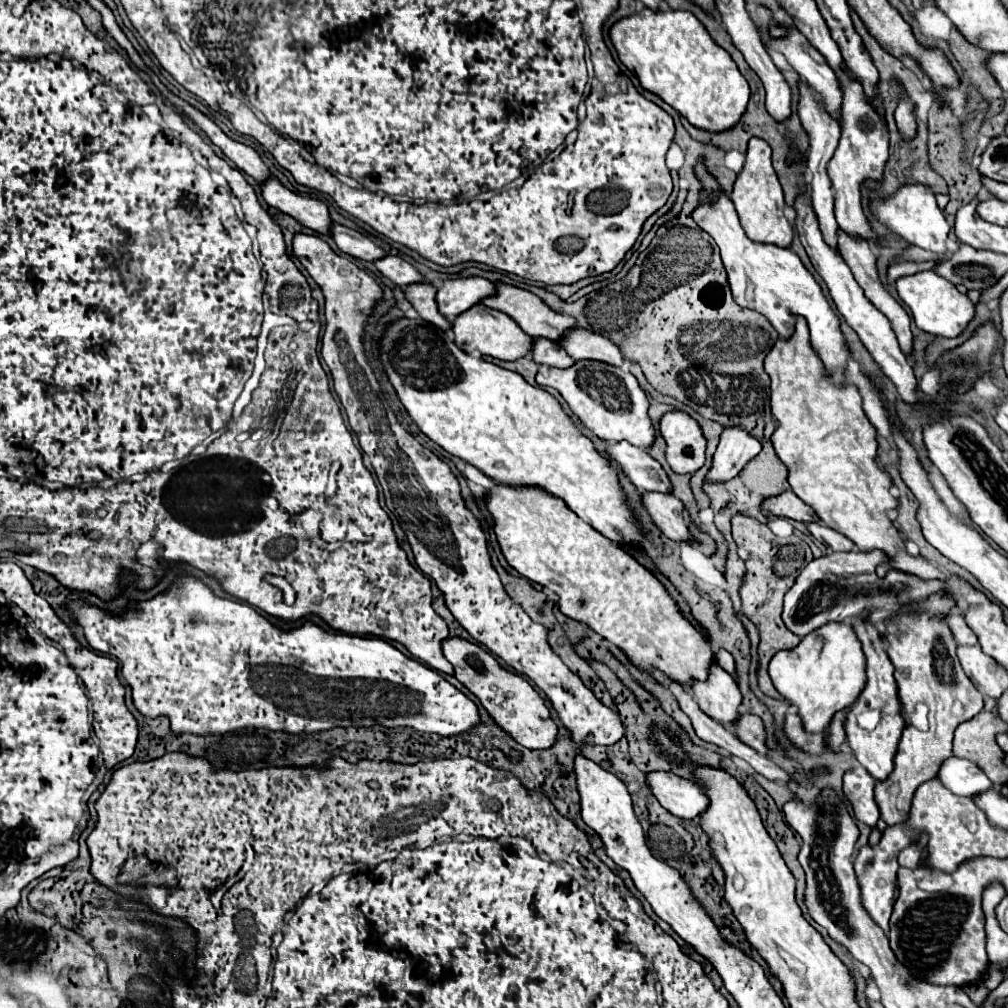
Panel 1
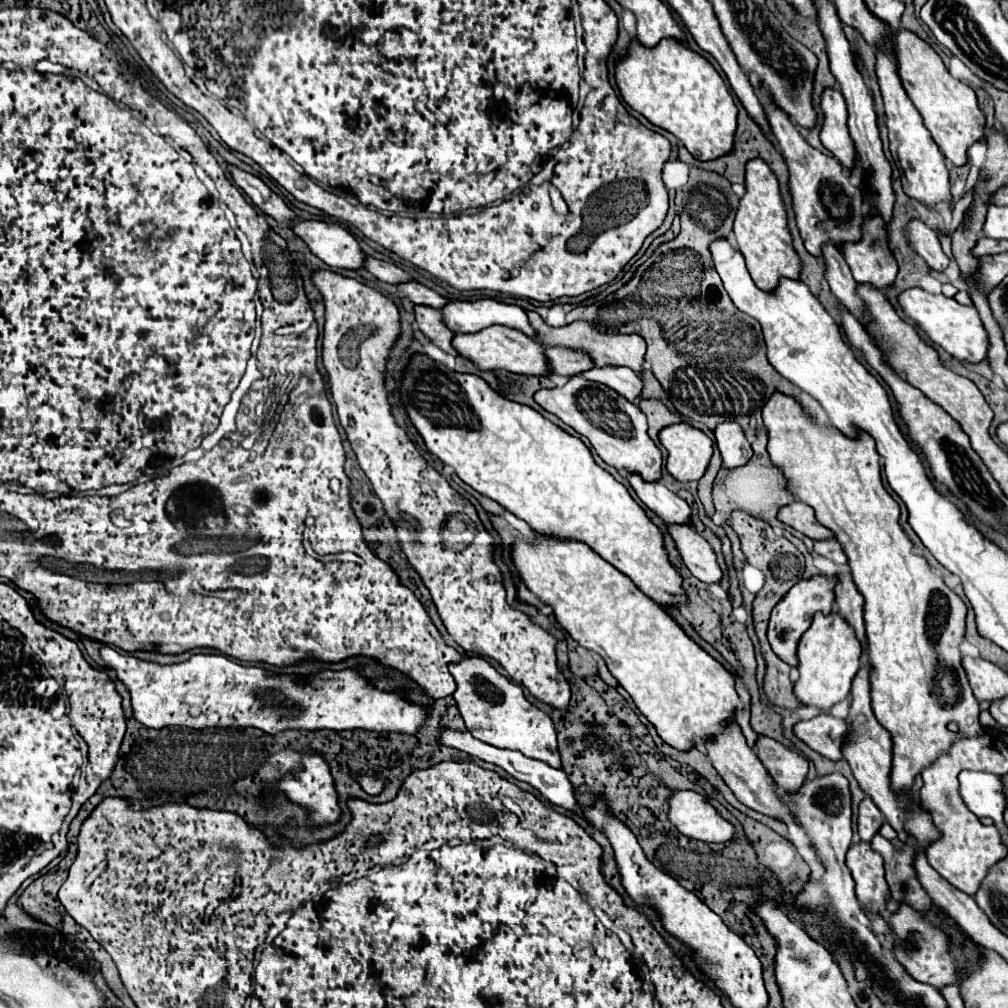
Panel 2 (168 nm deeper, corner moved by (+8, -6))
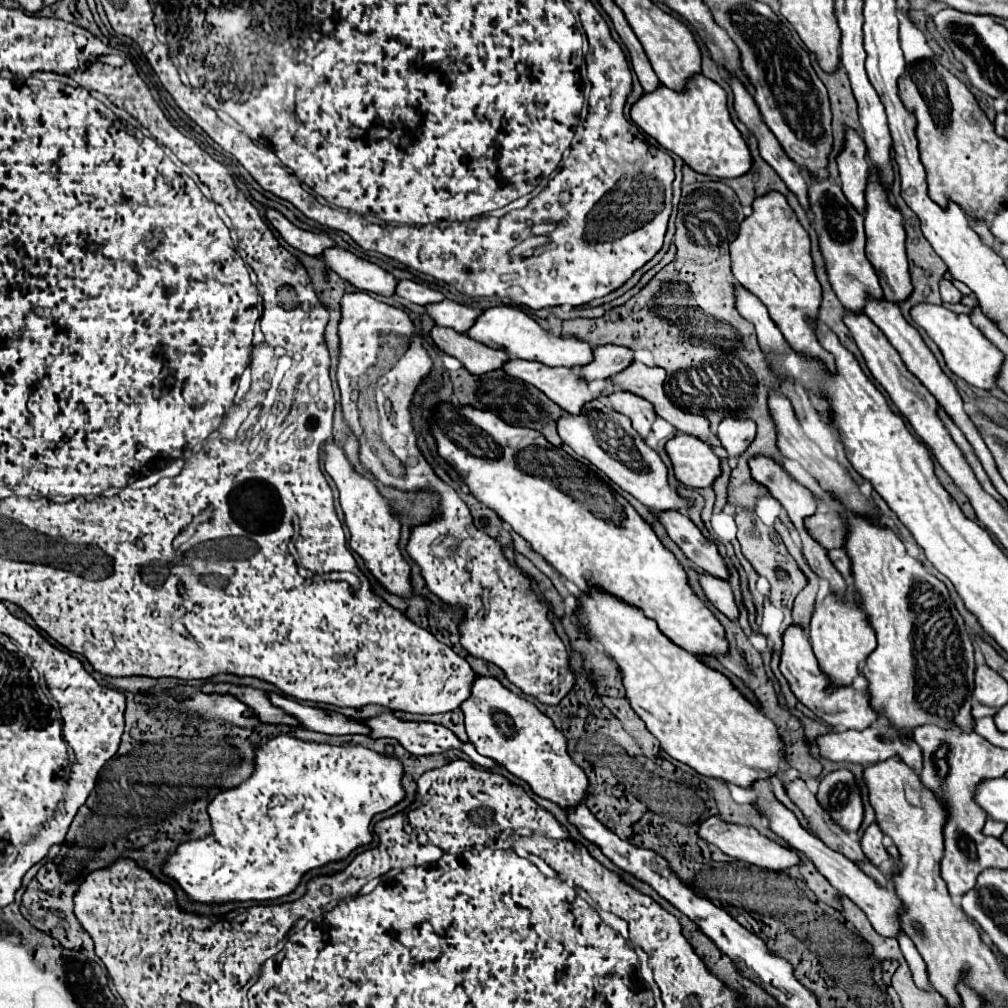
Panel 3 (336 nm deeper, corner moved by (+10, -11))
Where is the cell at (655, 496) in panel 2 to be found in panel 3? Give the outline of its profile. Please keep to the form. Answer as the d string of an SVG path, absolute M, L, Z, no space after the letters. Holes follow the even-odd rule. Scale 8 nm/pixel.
M664 510L656 516L658 522L666 528L668 536L680 546L688 560L692 560L698 568L728 580L728 568L722 556L716 550L716 544L706 540L696 524L678 510Z

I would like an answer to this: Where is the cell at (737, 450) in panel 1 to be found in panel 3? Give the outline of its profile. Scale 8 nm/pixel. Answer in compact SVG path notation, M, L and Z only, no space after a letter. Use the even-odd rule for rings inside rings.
M724 418L718 426L718 438L728 458L738 458L746 452L756 436L756 426L752 420L736 420Z

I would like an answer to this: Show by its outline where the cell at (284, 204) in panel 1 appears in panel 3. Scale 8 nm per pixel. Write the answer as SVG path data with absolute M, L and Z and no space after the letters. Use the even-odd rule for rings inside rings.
M332 246L322 252L322 258L330 270L334 270L340 278L348 280L358 290L384 294L384 296L394 294L396 278L392 274L384 272L380 266L376 266L364 258L358 258L350 250Z

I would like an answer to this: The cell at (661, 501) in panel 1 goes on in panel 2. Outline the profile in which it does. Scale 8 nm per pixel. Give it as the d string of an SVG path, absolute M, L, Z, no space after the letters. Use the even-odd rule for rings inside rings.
M672 525L668 527L668 531L690 573L702 583L708 583L708 585L720 583L722 569L716 563L716 553L712 551L712 547L694 529Z

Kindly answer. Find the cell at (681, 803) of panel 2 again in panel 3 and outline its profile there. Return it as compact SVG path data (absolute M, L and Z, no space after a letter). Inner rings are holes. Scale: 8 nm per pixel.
M710 816L706 820L702 820L698 824L698 836L710 844L710 846L716 846L720 848L724 854L736 858L736 860L742 860L742 862L748 862L748 864L754 864L754 866L760 866L760 868L770 868L770 870L786 870L786 868L792 868L796 866L800 860L794 852L786 850L784 846L776 844L774 840L762 836L758 830L750 828L750 826L738 826L738 824L728 824L724 820L720 820L718 816Z

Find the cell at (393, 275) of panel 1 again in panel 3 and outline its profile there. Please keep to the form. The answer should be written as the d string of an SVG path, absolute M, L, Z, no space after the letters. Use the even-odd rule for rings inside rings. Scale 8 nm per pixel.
M442 300L442 302L436 302L434 306L424 306L424 310L438 326L448 326L458 332L466 332L480 314L480 310L468 308L452 300Z

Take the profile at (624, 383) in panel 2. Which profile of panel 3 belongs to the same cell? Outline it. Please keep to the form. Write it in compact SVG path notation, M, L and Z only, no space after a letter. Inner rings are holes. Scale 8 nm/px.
M626 390L612 392L606 398L610 400L614 410L618 410L620 414L624 414L624 416L628 416L632 420L632 426L638 430L638 434L642 434L642 438L648 436L652 420L656 416L650 402L646 402L644 398L638 398L636 394L630 394Z

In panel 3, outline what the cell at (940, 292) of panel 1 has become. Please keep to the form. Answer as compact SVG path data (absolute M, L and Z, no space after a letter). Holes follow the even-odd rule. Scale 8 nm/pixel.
M920 302L910 310L912 320L926 330L926 334L936 342L940 348L946 366L960 378L964 378L968 384L990 390L996 386L996 376L1002 366L1002 352L996 350L994 344L988 342L988 338L976 330L976 326L970 322L968 314L956 314L944 306L930 306L928 302Z

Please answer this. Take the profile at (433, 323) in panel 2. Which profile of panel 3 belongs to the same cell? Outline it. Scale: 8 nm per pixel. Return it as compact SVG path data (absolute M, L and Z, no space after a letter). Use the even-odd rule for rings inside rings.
M434 326L430 330L430 338L442 352L460 360L470 374L484 374L490 370L498 370L508 360L506 352L488 348L486 344L472 340L466 334L458 334L456 330L446 330L442 326Z

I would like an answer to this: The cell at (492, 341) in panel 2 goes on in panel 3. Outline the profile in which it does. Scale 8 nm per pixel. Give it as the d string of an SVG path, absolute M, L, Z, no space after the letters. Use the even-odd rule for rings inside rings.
M510 358L510 362L506 362L502 370L518 380L536 386L570 414L578 414L584 402L594 398L586 382L574 370L550 368L542 366L542 362L526 362L522 358Z

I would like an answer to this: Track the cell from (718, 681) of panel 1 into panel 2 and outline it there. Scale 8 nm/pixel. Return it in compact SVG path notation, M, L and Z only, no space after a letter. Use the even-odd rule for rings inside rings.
M736 723L728 725L728 733L720 733L720 737L716 737L716 741L708 741L706 751L708 751L706 755L708 755L710 763L714 765L718 775L724 779L724 783L730 787L730 791L736 795L736 799L742 805L746 805L746 807L750 807L750 809L754 809L754 811L758 811L762 815L768 815L772 819L778 819L778 821L782 821L786 825L798 823L794 813L790 811L790 807L780 797L776 781L766 771L766 767L762 765L758 755L746 745L746 739L744 739L744 735L742 735L742 731L740 731L740 727Z

